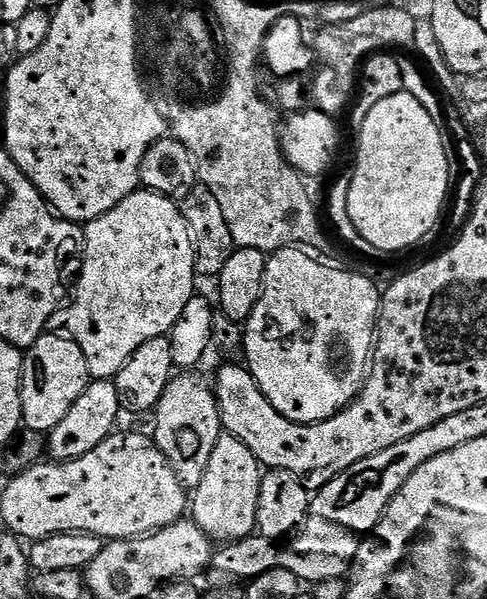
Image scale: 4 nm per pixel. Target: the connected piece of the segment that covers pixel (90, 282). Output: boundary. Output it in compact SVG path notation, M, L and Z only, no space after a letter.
M146 190L131 192L113 210L86 221L83 237L83 269L73 285L69 303L53 314L47 332L65 334L68 340L81 346L88 373L94 379L109 380L129 362L137 346L149 342L149 338L167 336L177 318L181 318L181 310L196 295L195 247L182 207L170 196Z

